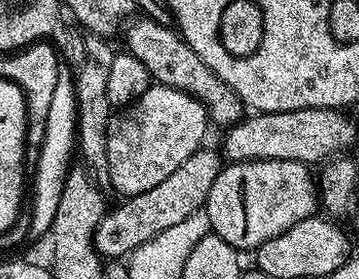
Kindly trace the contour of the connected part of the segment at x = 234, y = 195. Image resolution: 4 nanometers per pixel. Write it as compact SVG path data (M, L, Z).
M238 160L223 165L214 178L214 186L210 186L208 201L202 209L208 216L209 229L221 236L231 248L255 250L262 242L270 242L270 238L278 238L278 234L286 234L294 222L302 222L318 212L318 180L313 169L302 162L289 160Z

